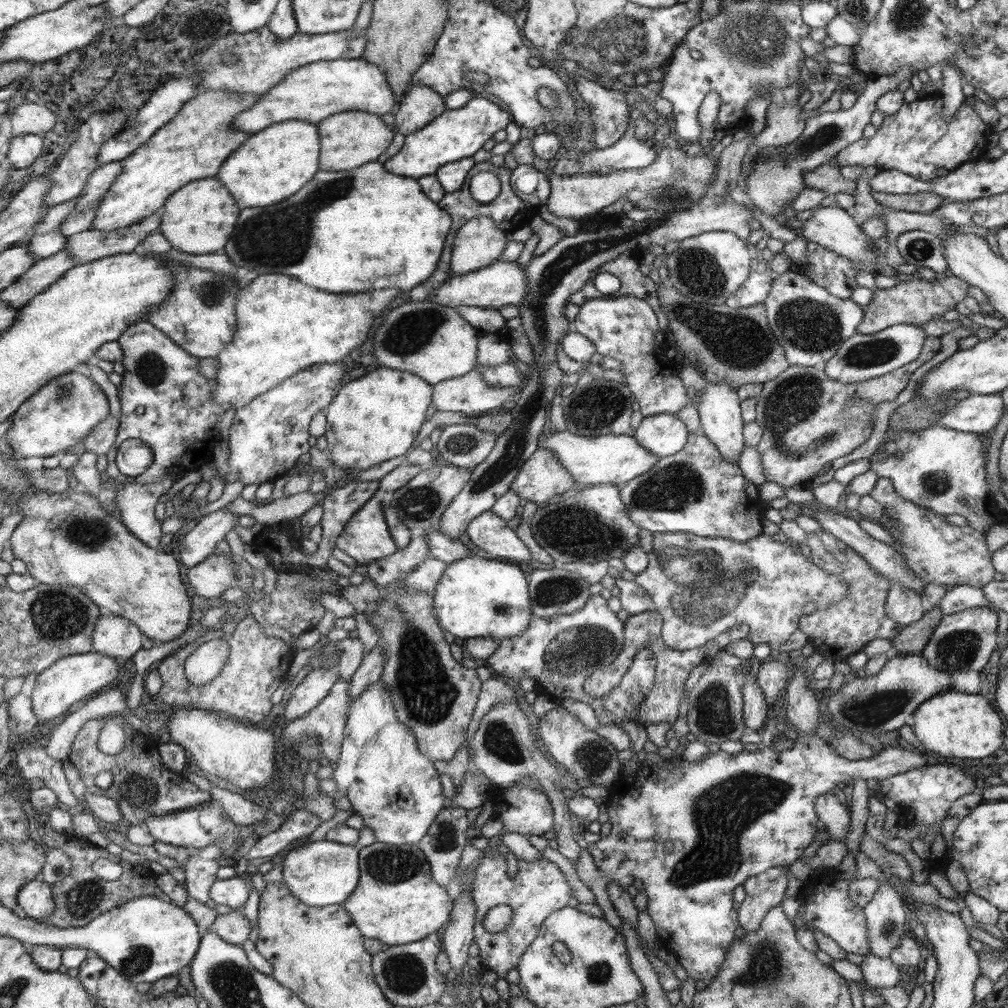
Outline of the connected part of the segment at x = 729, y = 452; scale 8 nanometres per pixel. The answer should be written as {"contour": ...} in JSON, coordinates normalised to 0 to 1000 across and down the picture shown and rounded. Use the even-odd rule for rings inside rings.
{"contour":[[[700,381],[693,392],[694,400],[690,403],[694,412],[696,430],[711,442],[716,452],[724,459],[732,459],[732,452],[736,449],[739,440],[739,417],[734,413],[734,395],[728,384],[722,381]]]}

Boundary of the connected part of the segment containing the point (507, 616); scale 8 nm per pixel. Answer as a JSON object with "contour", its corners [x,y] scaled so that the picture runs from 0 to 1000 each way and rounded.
{"contour":[[[472,551],[451,556],[443,561],[429,587],[429,594],[435,615],[438,617],[438,623],[442,623],[451,632],[469,634],[486,632],[497,636],[518,630],[528,616],[526,602],[529,602],[529,597],[524,591],[524,577],[520,573],[520,565],[504,557],[483,555]]]}

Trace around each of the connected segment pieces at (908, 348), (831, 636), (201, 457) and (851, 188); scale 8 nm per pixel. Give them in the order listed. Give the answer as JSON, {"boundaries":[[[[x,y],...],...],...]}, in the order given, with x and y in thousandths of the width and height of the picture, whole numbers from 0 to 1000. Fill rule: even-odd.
{"boundaries":[[[[887,321],[877,328],[862,332],[850,330],[835,340],[830,351],[815,366],[821,374],[836,381],[853,380],[875,374],[909,357],[915,349],[919,334],[915,324],[905,321]]],[[[817,524],[813,528],[801,530],[798,539],[804,542],[806,557],[812,558],[812,562],[821,568],[835,570],[843,583],[841,592],[831,598],[796,611],[796,628],[802,631],[809,646],[818,653],[838,656],[840,652],[857,645],[864,635],[881,633],[884,636],[894,627],[895,619],[887,616],[878,603],[886,579],[881,573],[867,567],[867,563],[863,563],[863,560],[851,548]]],[[[139,317],[139,319],[131,321],[128,325],[125,325],[124,329],[121,329],[121,333],[116,337],[119,340],[119,343],[122,347],[122,356],[121,362],[123,362],[124,369],[122,371],[121,382],[117,384],[117,392],[119,394],[119,401],[121,402],[121,413],[118,415],[119,422],[117,427],[117,434],[115,440],[112,444],[106,449],[106,465],[104,466],[107,469],[107,472],[113,474],[120,478],[120,480],[147,480],[150,478],[157,478],[163,476],[165,472],[175,472],[175,474],[181,474],[181,470],[188,468],[198,468],[202,462],[208,460],[210,454],[210,449],[212,448],[212,443],[220,440],[220,433],[218,432],[216,426],[216,418],[221,416],[223,408],[220,405],[217,405],[215,402],[211,402],[211,388],[213,385],[213,380],[210,376],[203,375],[199,373],[199,370],[196,370],[196,358],[198,355],[195,353],[190,353],[188,349],[185,349],[185,346],[181,345],[175,338],[170,334],[165,332],[160,326],[155,325],[152,321],[149,321],[147,317]],[[136,436],[141,437],[149,445],[152,451],[152,460],[149,461],[149,464],[145,465],[141,470],[137,472],[125,472],[118,467],[118,464],[115,464],[114,455],[116,452],[116,446],[123,437]]],[[[821,162],[808,168],[807,171],[799,174],[800,183],[804,187],[815,188],[821,194],[827,194],[830,190],[849,194],[850,181],[836,177],[831,165]]]]}

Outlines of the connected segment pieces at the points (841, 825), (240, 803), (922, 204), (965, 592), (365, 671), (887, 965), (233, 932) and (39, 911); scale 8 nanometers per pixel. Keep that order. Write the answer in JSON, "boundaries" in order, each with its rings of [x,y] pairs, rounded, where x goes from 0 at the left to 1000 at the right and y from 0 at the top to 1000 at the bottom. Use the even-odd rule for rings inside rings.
{"boundaries":[[[[825,786],[813,788],[810,796],[811,812],[827,833],[837,836],[841,825],[843,825],[844,809],[842,802],[831,795]]],[[[213,779],[208,782],[210,793],[216,795],[221,801],[224,810],[238,818],[251,818],[262,815],[263,804],[255,797],[242,792],[237,787],[225,783],[216,782]]],[[[863,188],[869,199],[885,205],[892,209],[909,210],[913,212],[923,212],[929,209],[933,202],[939,200],[938,195],[935,195],[927,190],[913,190],[911,192],[879,192]]],[[[948,581],[938,586],[938,590],[933,595],[931,603],[939,609],[949,608],[961,603],[981,602],[982,597],[976,591],[973,583],[965,581]]],[[[373,640],[367,645],[367,648],[361,649],[359,658],[350,667],[347,674],[347,695],[355,692],[371,677],[376,677],[382,659],[380,644],[378,642]]],[[[867,946],[859,947],[859,952],[851,956],[855,962],[859,977],[867,981],[890,979],[893,971],[893,960],[883,949],[873,950]]],[[[230,902],[226,907],[215,909],[210,925],[228,937],[242,937],[246,933],[250,917],[238,902]]],[[[40,867],[33,873],[26,875],[22,880],[19,895],[28,911],[44,915],[44,912],[52,909],[56,901],[53,892],[53,880],[45,875]]]]}

